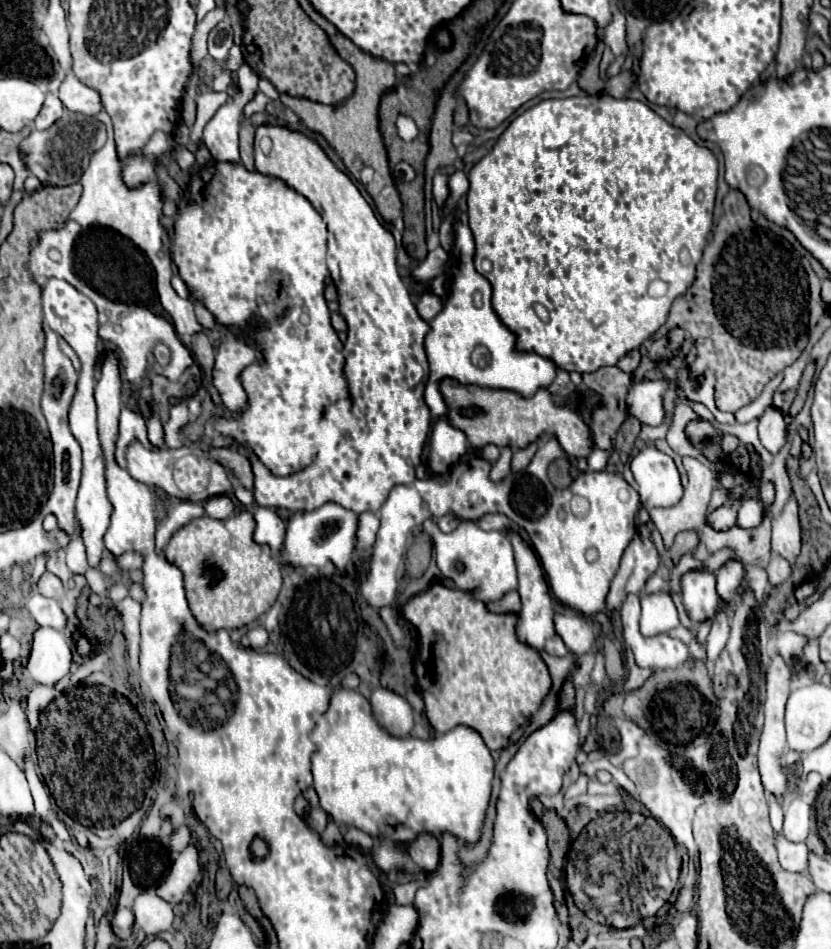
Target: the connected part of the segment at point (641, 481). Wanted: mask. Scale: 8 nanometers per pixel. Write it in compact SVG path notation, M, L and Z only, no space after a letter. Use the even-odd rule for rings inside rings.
M646 446L630 464L634 480L638 482L638 494L646 508L676 506L684 494L680 472L674 460L656 450L654 446Z

